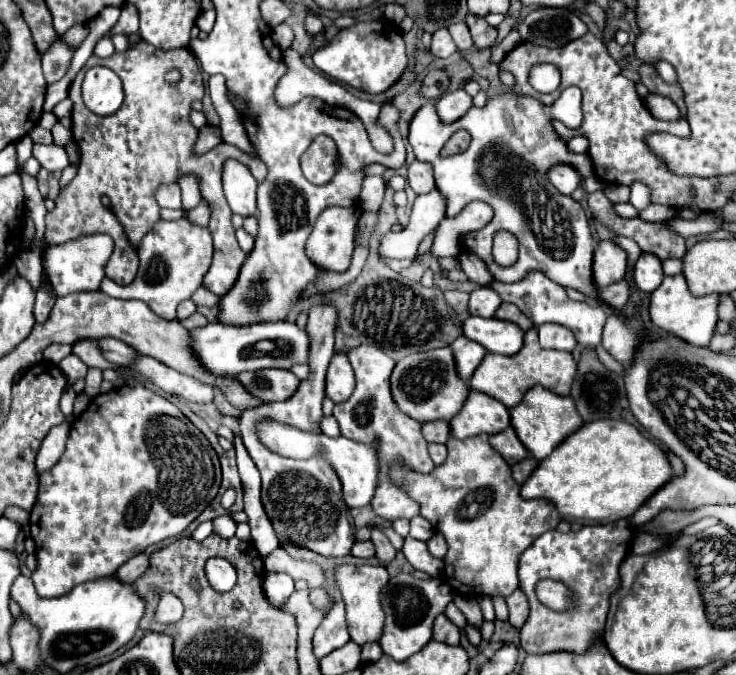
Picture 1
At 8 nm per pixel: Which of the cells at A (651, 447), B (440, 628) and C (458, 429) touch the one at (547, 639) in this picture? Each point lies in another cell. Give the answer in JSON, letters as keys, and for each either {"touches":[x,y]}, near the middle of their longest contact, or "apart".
{"A":{"touches":[606,523]},"B":"apart","C":"apart"}

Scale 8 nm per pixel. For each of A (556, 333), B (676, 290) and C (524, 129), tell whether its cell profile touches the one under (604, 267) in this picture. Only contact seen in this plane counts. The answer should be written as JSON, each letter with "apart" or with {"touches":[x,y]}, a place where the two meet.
{"A":"apart","B":"apart","C":{"touches":[592,267]}}

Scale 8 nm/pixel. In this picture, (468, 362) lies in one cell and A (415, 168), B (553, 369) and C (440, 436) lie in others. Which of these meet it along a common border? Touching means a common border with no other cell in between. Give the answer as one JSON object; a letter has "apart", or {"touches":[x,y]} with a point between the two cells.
{"A":"apart","B":{"touches":[478,366]},"C":{"touches":[456,365]}}

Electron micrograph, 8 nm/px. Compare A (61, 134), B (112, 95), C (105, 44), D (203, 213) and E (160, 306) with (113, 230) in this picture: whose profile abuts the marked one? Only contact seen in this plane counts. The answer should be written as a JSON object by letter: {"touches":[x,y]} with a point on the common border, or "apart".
{"A":{"touches":[71,135]},"B":{"touches":[122,90]},"C":{"touches":[103,57]},"D":{"touches":[209,208]},"E":{"touches":[138,260]}}

